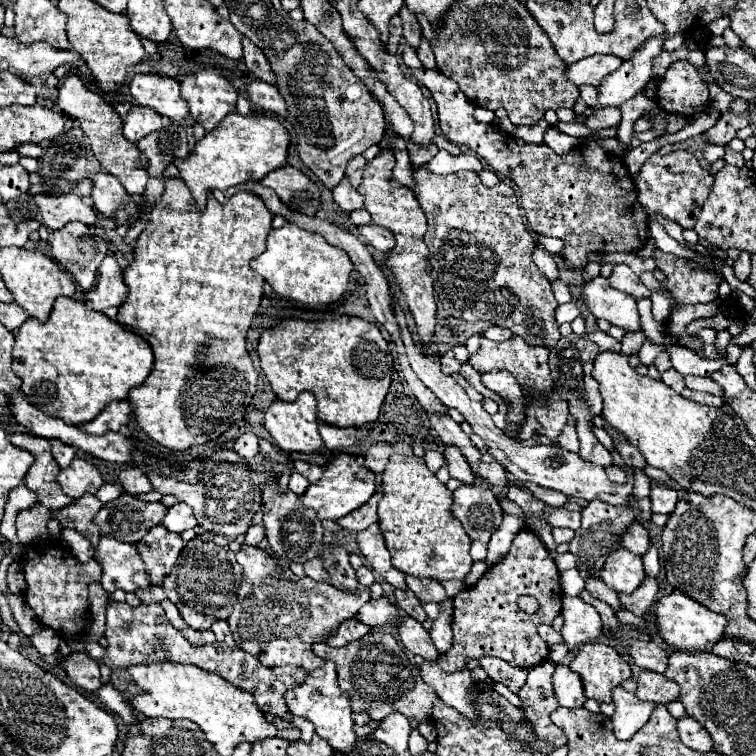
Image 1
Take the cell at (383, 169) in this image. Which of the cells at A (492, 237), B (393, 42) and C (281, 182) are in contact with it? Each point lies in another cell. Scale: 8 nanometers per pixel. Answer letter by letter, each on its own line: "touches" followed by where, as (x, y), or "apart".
A: touches (425, 244)
B: apart
C: apart

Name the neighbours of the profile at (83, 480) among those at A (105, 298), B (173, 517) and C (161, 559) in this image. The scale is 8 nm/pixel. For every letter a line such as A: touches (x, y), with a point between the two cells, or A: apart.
A: apart
B: apart
C: apart

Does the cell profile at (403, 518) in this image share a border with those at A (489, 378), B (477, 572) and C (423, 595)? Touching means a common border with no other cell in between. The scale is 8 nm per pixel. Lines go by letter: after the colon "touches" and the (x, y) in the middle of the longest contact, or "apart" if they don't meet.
A: apart
B: touches (469, 570)
C: touches (423, 577)

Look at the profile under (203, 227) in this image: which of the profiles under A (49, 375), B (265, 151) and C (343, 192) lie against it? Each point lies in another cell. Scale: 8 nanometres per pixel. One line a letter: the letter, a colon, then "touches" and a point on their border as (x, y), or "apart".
A: touches (149, 372)
B: touches (192, 195)
C: apart

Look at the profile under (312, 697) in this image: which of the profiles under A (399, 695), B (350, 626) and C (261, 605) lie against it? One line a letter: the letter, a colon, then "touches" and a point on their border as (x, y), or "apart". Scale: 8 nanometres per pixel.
A: touches (339, 685)
B: apart
C: touches (317, 667)

